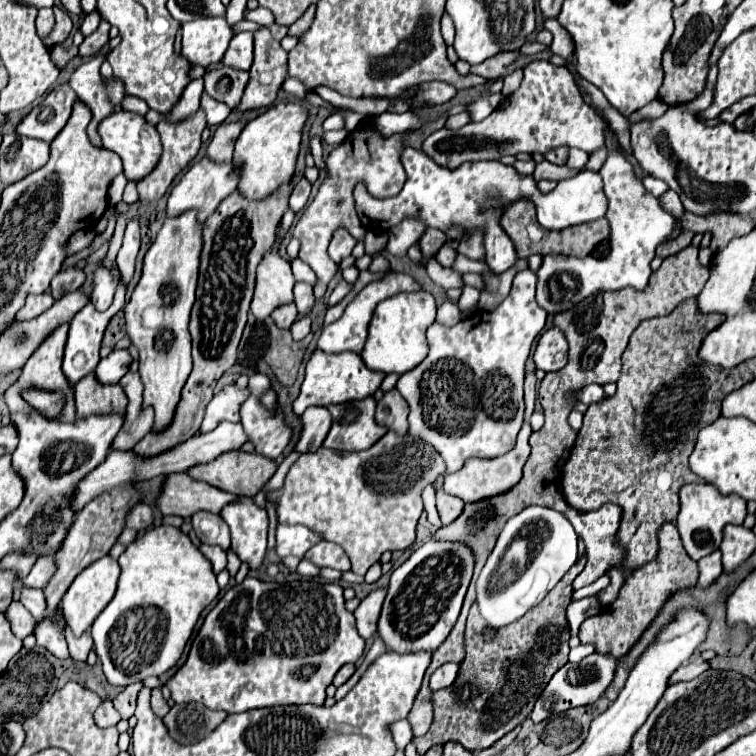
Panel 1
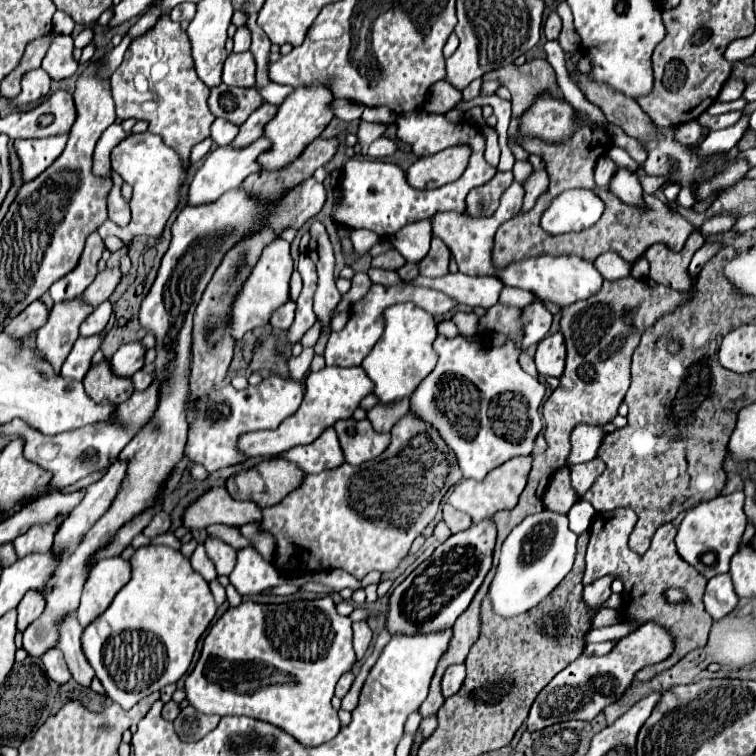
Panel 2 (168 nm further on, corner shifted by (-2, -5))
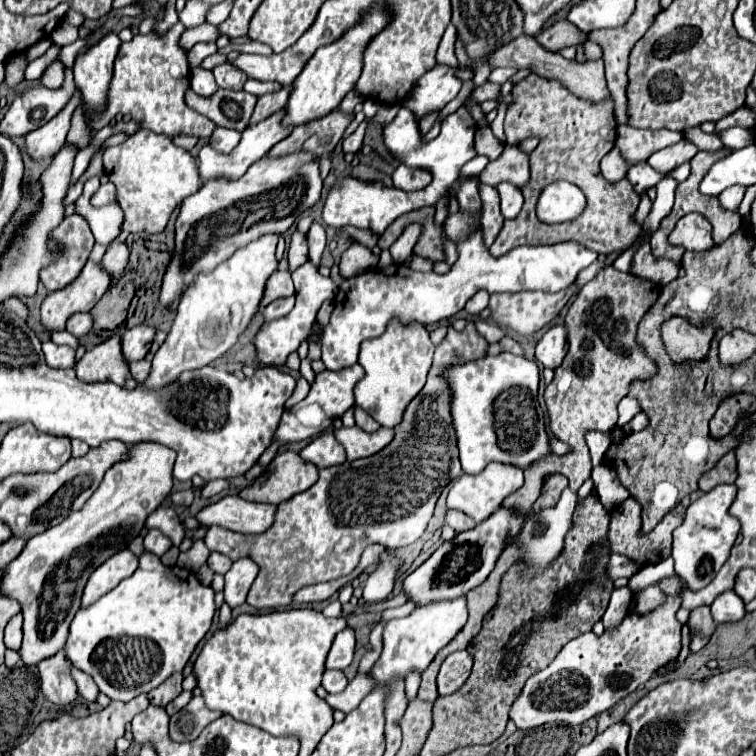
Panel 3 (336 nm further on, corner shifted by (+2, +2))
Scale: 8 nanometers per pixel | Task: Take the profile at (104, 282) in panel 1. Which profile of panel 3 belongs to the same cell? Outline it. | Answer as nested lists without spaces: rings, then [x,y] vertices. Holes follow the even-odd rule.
[[[76,313],[72,315],[72,319],[68,319],[68,329],[72,335],[76,337],[82,337],[86,335],[90,329],[92,329],[92,313]]]

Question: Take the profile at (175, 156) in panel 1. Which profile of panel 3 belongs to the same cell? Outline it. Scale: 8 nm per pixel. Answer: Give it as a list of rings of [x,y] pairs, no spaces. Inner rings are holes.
[[[178,21],[164,35],[148,33],[134,35],[132,41],[122,43],[116,63],[114,77],[110,83],[110,103],[108,109],[92,119],[92,127],[106,127],[118,113],[132,115],[140,123],[140,129],[150,129],[154,133],[168,135],[192,135],[192,137],[210,137],[214,123],[186,105],[184,95],[190,89],[190,67],[188,67],[188,49],[180,45],[180,37],[186,27]]]

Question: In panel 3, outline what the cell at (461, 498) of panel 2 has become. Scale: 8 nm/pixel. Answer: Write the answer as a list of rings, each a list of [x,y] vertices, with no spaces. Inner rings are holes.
[[[490,463],[482,473],[478,475],[462,475],[460,479],[456,479],[450,487],[448,493],[448,507],[450,509],[458,509],[466,515],[470,515],[476,523],[484,521],[488,515],[492,515],[492,511],[496,511],[500,507],[500,503],[514,491],[518,491],[524,483],[524,471],[516,465],[508,465],[508,463]]]

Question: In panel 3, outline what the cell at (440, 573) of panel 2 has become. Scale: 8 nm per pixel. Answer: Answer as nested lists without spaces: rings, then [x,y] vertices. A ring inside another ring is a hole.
[[[500,507],[476,527],[456,533],[452,541],[444,541],[414,573],[410,573],[404,579],[402,593],[414,605],[428,605],[434,601],[464,597],[468,591],[478,587],[490,575],[498,555],[502,553],[504,539],[514,537],[520,531],[520,527],[522,527],[522,517],[516,511],[508,511]]]

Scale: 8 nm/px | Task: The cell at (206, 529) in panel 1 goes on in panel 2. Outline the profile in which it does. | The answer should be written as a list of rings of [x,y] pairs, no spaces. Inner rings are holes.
[[[208,538],[204,542],[206,554],[208,558],[214,562],[214,568],[218,572],[218,576],[228,576],[234,566],[236,566],[236,550],[232,550],[228,544],[216,540],[216,538]]]

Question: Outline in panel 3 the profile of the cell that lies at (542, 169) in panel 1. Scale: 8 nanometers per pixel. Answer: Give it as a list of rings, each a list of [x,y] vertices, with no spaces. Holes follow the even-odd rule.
[[[478,127],[478,131],[476,131],[476,151],[478,151],[478,155],[486,155],[494,161],[502,155],[504,147],[506,145],[492,135],[490,127]]]

